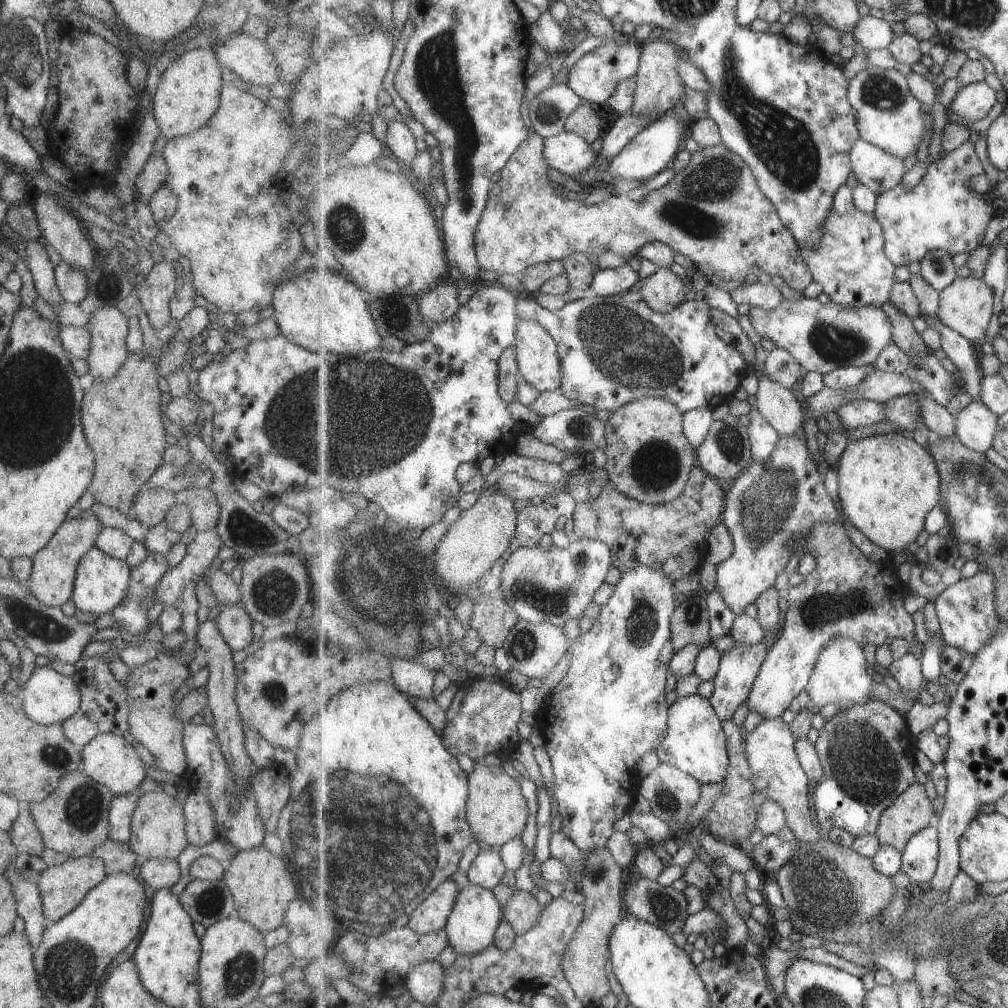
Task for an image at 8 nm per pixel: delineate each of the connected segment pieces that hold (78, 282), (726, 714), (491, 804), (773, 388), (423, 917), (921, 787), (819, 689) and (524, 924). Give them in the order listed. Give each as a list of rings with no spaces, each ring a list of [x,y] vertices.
[[[59,261],[54,266],[54,281],[64,302],[80,303],[87,294],[87,277],[84,270]]]
[[[763,641],[757,644],[736,642],[724,655],[720,662],[720,672],[714,678],[714,693],[710,698],[719,718],[724,721],[733,718],[737,708],[749,698],[754,680],[759,676],[761,667],[767,658],[768,650]]]
[[[475,760],[473,770],[469,773],[468,819],[475,831],[478,842],[489,843],[491,847],[501,850],[502,846],[514,836],[520,835],[529,818],[527,798],[521,794],[521,784],[514,780],[499,765],[488,765]]]
[[[763,375],[759,378],[755,396],[760,413],[771,421],[781,436],[800,435],[805,420],[804,410],[792,388]]]
[[[452,879],[440,884],[410,915],[409,926],[419,934],[428,935],[443,930],[462,891]]]
[[[912,784],[881,815],[875,834],[880,838],[880,843],[894,846],[903,853],[911,838],[935,824],[935,808],[931,801],[924,784]]]
[[[843,635],[832,638],[832,641],[821,649],[816,668],[813,669],[812,677],[805,686],[810,705],[816,709],[835,702],[839,710],[845,710],[853,705],[865,704],[869,700],[871,682],[873,682],[873,678],[867,672],[867,668],[870,667],[860,642]]]
[[[518,890],[503,907],[504,919],[510,922],[517,935],[524,935],[532,929],[544,911],[539,900],[525,890]]]

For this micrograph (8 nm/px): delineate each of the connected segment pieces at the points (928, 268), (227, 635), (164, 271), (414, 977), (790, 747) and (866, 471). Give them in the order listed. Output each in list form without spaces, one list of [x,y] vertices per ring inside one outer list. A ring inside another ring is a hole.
[[[930,250],[919,262],[925,280],[939,292],[958,277],[958,267],[953,264],[953,255],[948,250]]]
[[[241,604],[221,605],[217,617],[214,618],[221,638],[231,650],[245,648],[252,640],[251,620]]]
[[[161,261],[154,264],[144,275],[138,276],[140,284],[135,294],[150,326],[155,330],[163,328],[172,318],[168,304],[175,294],[178,283],[172,264]]]
[[[437,961],[421,963],[409,972],[405,986],[413,999],[425,1007],[438,1006],[439,997],[444,991],[444,972]]]
[[[781,717],[764,720],[752,733],[745,734],[746,753],[752,768],[755,788],[765,793],[765,800],[777,801],[786,812],[787,824],[796,834],[796,839],[804,844],[816,843],[821,826],[817,821],[815,808],[811,808],[809,798],[810,776],[801,764],[796,751],[796,737],[791,724],[785,724]]]
[[[901,432],[849,442],[837,471],[843,514],[875,545],[891,553],[907,551],[907,544],[917,540],[926,528],[928,514],[943,500],[942,476],[934,454]]]

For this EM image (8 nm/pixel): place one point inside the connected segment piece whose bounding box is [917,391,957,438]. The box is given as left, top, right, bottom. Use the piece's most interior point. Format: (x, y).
(937, 418)

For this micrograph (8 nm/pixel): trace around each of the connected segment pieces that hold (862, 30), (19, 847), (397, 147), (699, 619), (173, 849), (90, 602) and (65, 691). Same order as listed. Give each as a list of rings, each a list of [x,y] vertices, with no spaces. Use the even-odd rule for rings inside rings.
[[[870,15],[856,22],[852,34],[857,43],[869,51],[888,48],[895,36],[890,22]]]
[[[20,802],[17,816],[12,820],[8,835],[10,836],[16,852],[29,856],[40,856],[44,846],[40,830],[37,830],[34,820],[31,818],[28,804]]]
[[[388,121],[387,149],[403,165],[411,166],[420,153],[417,150],[417,137],[405,122]]]
[[[703,594],[689,595],[672,614],[672,635],[676,650],[688,644],[703,647],[713,643],[710,608]]]
[[[146,791],[139,794],[130,818],[130,837],[127,844],[137,855],[145,859],[176,858],[179,852],[189,846],[185,838],[185,819],[182,807],[175,803],[175,796],[164,791]]]
[[[93,546],[81,558],[76,566],[76,575],[73,583],[73,604],[77,610],[91,612],[95,617],[104,612],[110,613],[122,601],[130,579],[130,568],[123,559],[116,559],[103,554]]]
[[[48,665],[35,666],[18,695],[25,714],[33,722],[43,726],[62,723],[77,710],[80,703],[80,692],[77,690],[75,679],[56,673]]]

